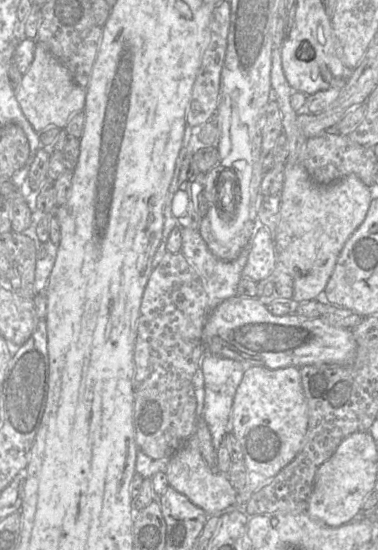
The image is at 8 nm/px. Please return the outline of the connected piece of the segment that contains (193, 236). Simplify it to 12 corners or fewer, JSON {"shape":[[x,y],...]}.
{"shape":[[180,228],[181,253],[208,297],[208,315],[238,295],[250,243],[223,261],[199,230]]}

